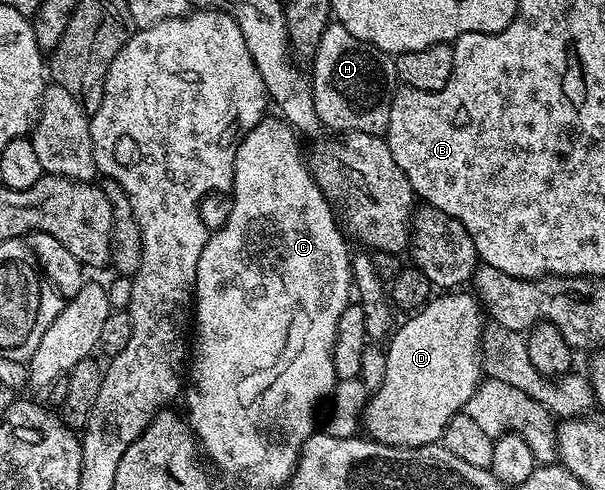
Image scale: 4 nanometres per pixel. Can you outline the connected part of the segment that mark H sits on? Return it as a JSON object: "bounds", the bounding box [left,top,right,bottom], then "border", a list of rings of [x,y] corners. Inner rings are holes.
{"bounds":[309,22,397,136],"border":[[[332,22],[321,34],[321,42],[315,47],[313,53],[314,60],[315,65],[309,68],[311,93],[319,121],[322,122],[324,129],[336,128],[334,131],[339,134],[360,132],[383,136],[389,126],[389,110],[397,91],[395,56],[390,52],[374,48],[371,44],[361,42],[361,38],[353,38],[353,34],[345,30],[345,26]]]}

